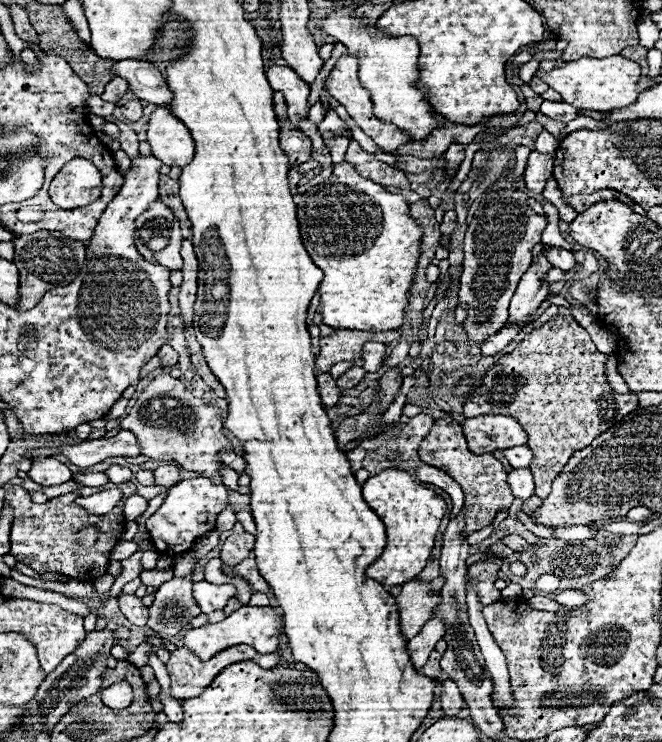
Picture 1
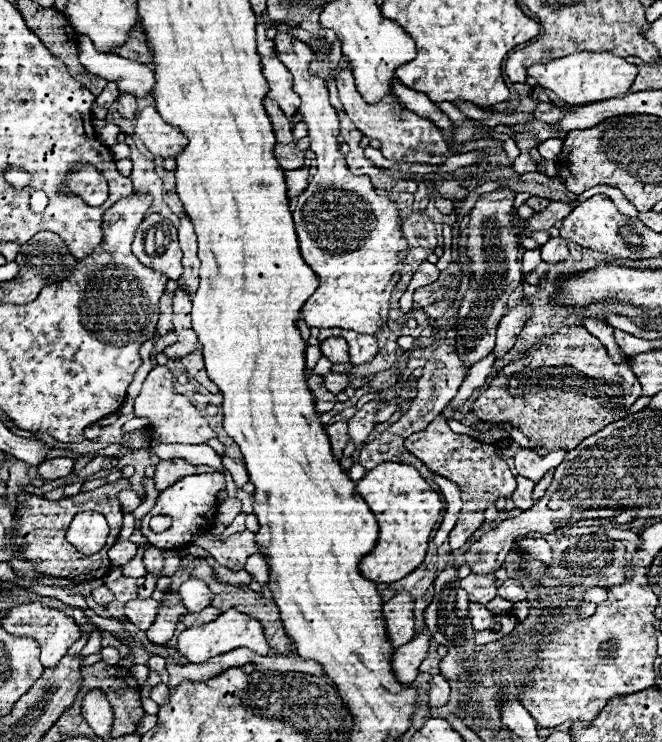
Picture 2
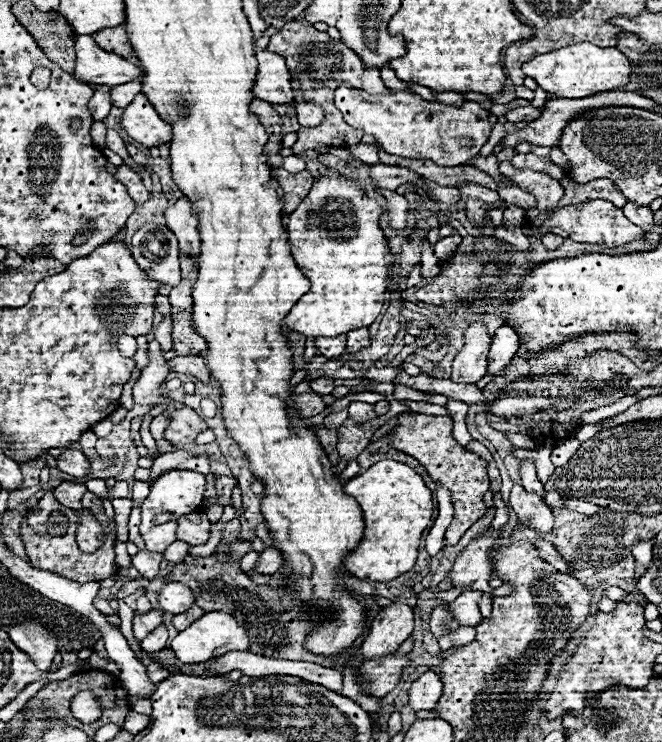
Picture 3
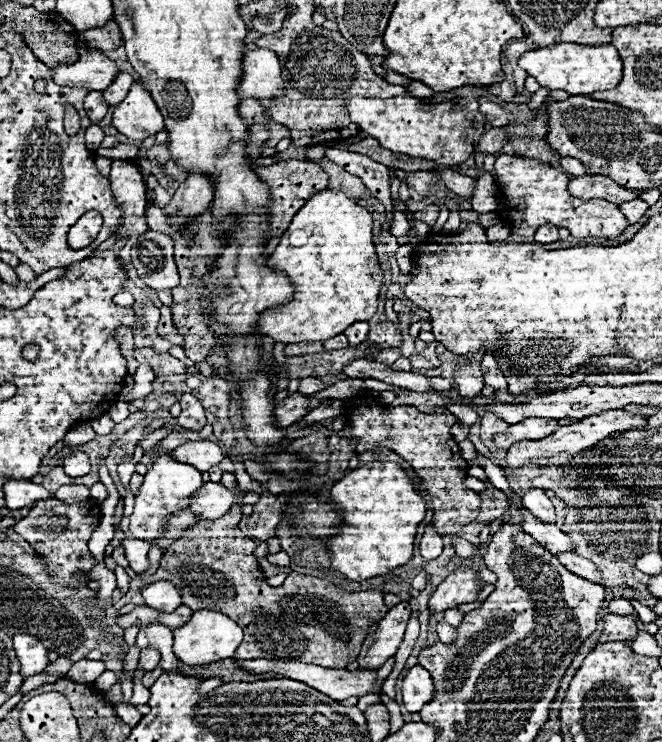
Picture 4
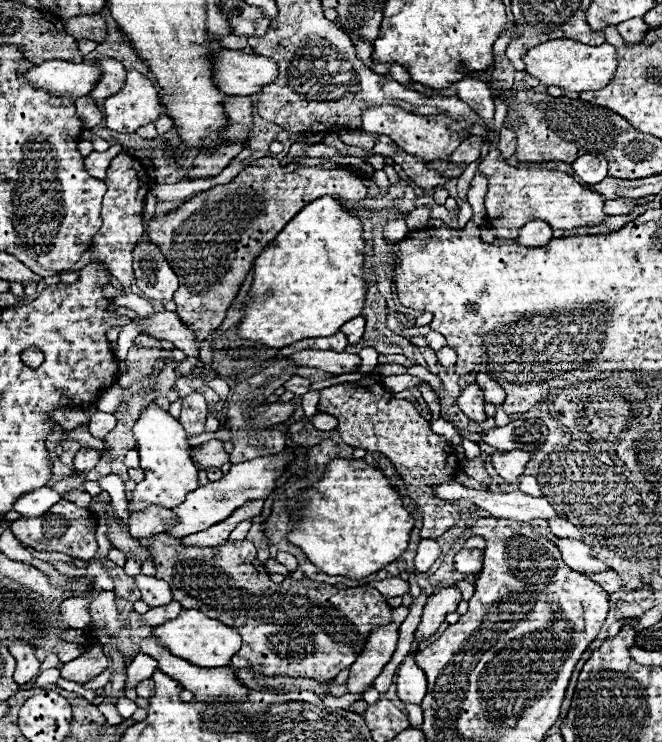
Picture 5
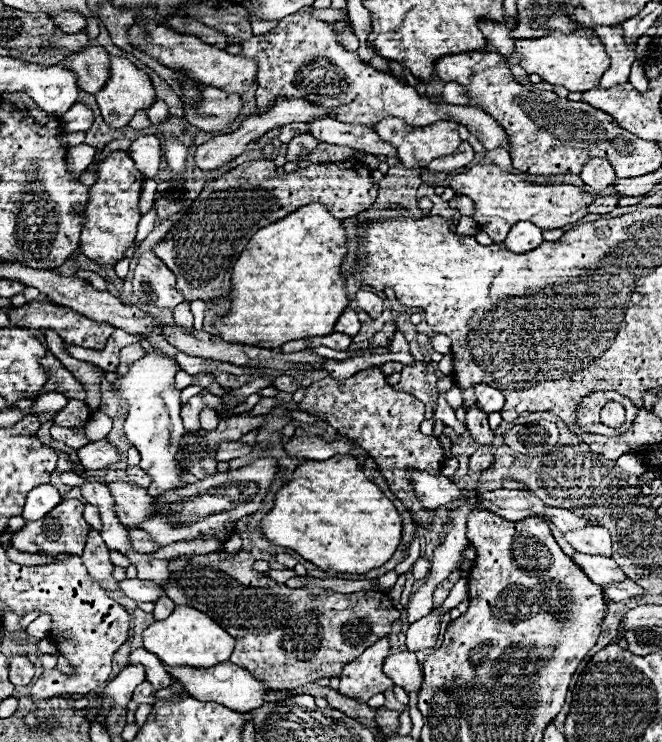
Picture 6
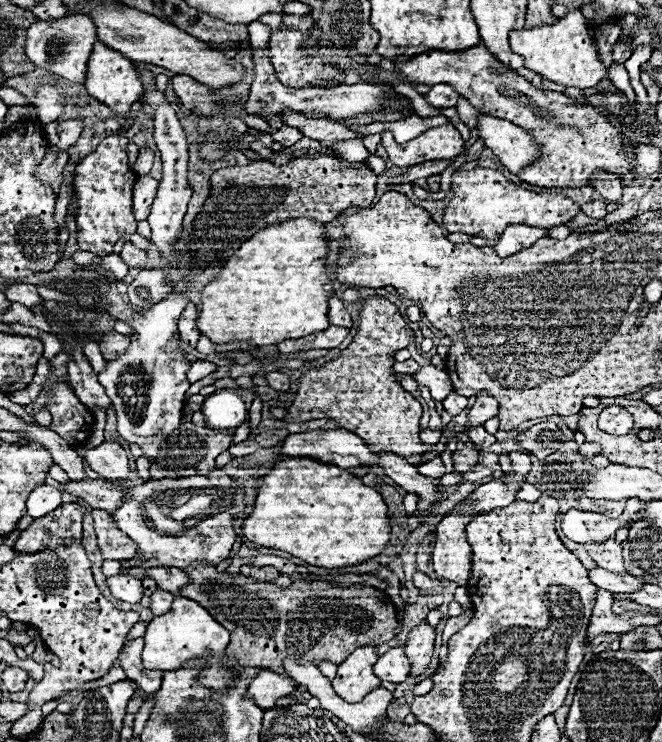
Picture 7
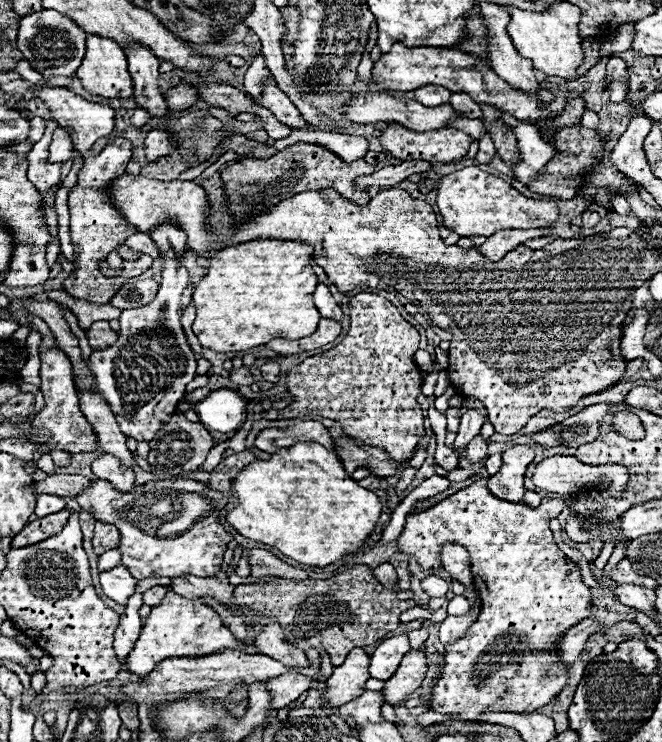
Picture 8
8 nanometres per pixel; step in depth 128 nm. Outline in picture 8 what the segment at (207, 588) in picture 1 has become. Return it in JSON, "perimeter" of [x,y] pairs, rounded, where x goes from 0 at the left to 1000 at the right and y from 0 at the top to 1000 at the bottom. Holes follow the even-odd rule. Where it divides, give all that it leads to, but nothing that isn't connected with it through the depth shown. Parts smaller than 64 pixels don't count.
{"perimeter":[[[178,760],[169,768],[151,771],[151,790],[163,806],[169,806],[178,814],[187,814],[193,809],[193,801],[202,801],[205,782],[193,774],[193,768],[184,760]]]}

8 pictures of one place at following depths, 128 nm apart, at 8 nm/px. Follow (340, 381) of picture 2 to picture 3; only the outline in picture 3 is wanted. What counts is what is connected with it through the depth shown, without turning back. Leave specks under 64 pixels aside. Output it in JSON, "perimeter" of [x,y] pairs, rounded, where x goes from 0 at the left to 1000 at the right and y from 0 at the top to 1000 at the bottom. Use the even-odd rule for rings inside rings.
{"perimeter":[[[477,509],[477,512],[468,512],[468,523],[471,523],[471,528],[477,528],[477,531],[502,531],[502,526],[508,523],[505,520],[505,512],[502,509]]]}

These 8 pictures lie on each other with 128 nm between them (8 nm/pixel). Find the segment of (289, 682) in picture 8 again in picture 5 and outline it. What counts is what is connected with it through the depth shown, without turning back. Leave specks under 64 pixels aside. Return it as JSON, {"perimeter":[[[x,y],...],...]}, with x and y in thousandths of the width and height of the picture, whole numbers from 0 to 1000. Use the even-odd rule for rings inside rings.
{"perimeter":[[[230,857],[215,863],[211,873],[215,873],[218,881],[236,887],[239,889],[239,900],[248,908],[254,908],[257,914],[269,916],[278,925],[278,930],[287,930],[293,935],[293,943],[299,943],[299,946],[317,946],[323,941],[344,941],[344,943],[353,943],[353,946],[366,949],[366,946],[375,943],[375,927],[356,914],[356,908],[353,908],[353,903],[347,898],[332,898],[332,900],[302,900],[302,898],[293,898],[293,895],[287,895],[281,889],[272,889],[272,887],[254,881],[254,876],[248,876],[248,871],[242,871],[236,865],[236,860],[230,860]]]}

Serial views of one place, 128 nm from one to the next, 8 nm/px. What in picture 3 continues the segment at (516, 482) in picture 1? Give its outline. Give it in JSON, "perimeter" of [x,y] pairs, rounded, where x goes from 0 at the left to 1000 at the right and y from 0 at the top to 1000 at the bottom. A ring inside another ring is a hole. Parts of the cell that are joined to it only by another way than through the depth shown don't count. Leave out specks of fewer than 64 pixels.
{"perimeter":[[[776,655],[770,663],[770,682],[792,709],[813,714],[816,720],[834,714],[837,693],[810,666],[798,666],[789,655]]]}

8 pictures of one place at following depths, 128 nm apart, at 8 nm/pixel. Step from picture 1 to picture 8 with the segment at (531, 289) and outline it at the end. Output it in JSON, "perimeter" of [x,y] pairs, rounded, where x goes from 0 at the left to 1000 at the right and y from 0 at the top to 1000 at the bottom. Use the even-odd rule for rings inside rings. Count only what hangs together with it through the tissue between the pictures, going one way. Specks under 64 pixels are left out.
{"perimeter":[[[707,553],[698,563],[695,563],[695,580],[692,580],[692,590],[686,593],[686,606],[695,615],[698,606],[707,601],[707,596],[725,585],[725,577],[731,571],[731,555],[722,553]]]}

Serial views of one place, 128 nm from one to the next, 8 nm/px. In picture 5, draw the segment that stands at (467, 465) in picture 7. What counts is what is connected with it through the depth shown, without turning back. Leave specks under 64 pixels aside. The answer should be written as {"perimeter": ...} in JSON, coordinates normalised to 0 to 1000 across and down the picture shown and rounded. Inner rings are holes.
{"perimeter":[[[746,609],[740,615],[740,625],[758,644],[773,650],[789,639],[789,631],[801,620],[801,615],[804,609]]]}

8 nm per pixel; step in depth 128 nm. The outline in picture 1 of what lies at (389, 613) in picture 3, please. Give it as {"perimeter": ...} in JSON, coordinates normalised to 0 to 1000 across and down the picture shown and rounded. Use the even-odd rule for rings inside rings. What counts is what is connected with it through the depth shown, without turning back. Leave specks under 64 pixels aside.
{"perimeter":[[[619,782],[607,790],[607,798],[598,803],[598,817],[604,827],[607,857],[625,860],[640,838],[653,833],[653,822],[665,811],[665,801],[650,801],[650,790],[634,782]]]}

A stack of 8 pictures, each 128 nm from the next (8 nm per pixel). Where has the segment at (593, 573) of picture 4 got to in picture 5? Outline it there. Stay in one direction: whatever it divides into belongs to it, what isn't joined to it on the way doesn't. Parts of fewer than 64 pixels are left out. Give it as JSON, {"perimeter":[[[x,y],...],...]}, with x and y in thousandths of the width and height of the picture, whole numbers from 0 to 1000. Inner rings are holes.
{"perimeter":[[[918,768],[918,771],[906,771],[906,774],[888,774],[891,779],[897,779],[897,784],[903,784],[918,801],[927,801],[934,798],[940,790],[943,790],[943,782],[927,771],[927,768]]]}

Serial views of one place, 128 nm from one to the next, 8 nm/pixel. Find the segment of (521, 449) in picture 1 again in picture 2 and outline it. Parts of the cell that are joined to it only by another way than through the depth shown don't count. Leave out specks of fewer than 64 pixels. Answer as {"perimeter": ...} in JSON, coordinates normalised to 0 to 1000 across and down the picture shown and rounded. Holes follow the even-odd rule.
{"perimeter":[[[782,606],[776,615],[776,625],[785,642],[801,644],[804,650],[813,650],[831,631],[840,631],[852,617],[855,617],[855,606],[840,606],[831,609],[828,615],[813,615],[807,606]]]}

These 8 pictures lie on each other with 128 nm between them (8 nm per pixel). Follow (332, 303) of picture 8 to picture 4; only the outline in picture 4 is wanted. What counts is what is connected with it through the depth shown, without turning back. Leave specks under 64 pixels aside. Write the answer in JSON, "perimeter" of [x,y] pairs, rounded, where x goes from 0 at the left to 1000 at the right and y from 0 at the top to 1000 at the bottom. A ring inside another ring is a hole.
{"perimeter":[[[553,433],[536,434],[532,439],[527,439],[520,450],[523,451],[527,466],[536,468],[544,462],[553,460],[553,456],[557,449],[557,437]]]}

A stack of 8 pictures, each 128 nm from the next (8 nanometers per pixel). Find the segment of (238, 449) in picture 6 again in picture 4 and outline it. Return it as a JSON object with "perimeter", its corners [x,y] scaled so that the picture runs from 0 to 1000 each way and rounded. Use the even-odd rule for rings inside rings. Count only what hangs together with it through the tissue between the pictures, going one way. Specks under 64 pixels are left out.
{"perimeter":[[[287,593],[260,606],[260,615],[278,625],[296,628],[302,636],[314,636],[320,628],[338,620],[338,606],[317,593]]]}

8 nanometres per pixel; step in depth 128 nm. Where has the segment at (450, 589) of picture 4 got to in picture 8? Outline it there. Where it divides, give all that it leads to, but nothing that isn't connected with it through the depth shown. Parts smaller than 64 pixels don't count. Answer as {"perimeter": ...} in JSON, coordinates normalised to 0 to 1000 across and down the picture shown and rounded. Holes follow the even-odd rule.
{"perimeter":[[[619,876],[607,887],[607,895],[598,903],[598,908],[592,908],[592,914],[583,916],[577,927],[580,946],[589,951],[598,951],[607,943],[613,943],[613,938],[634,925],[644,903],[647,903],[647,892],[644,892],[640,876]]]}

